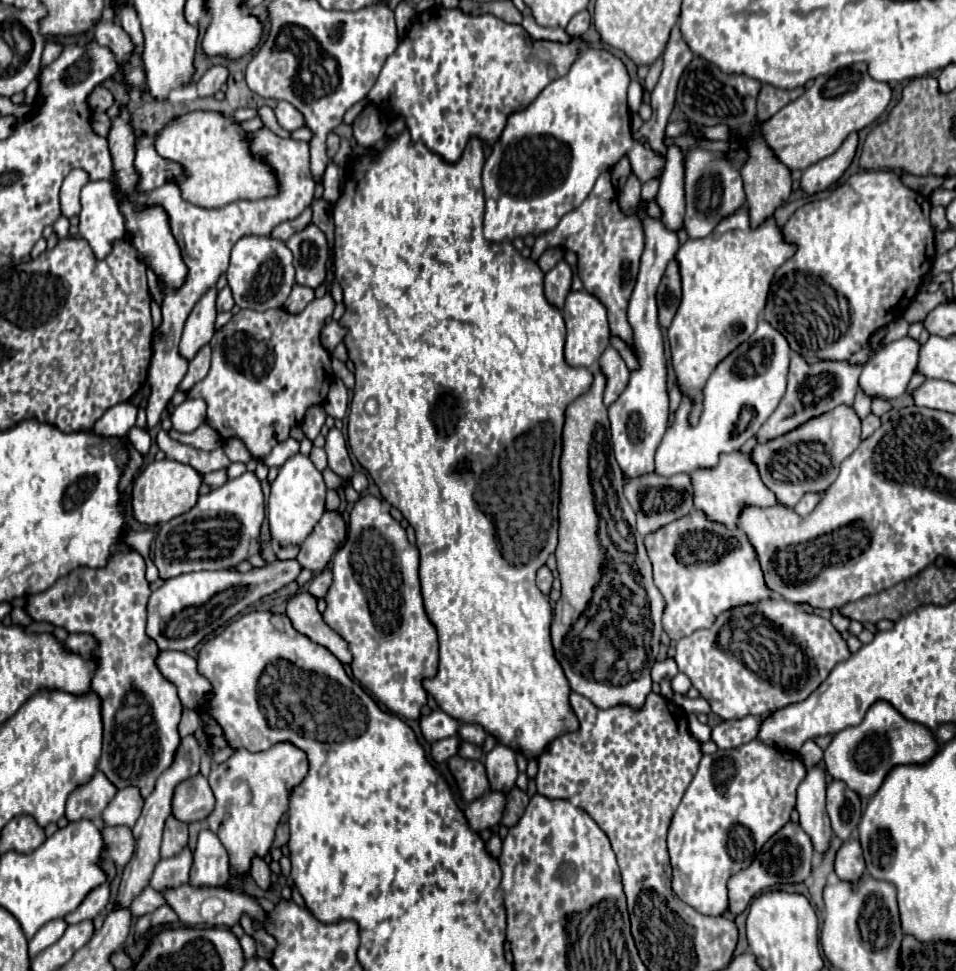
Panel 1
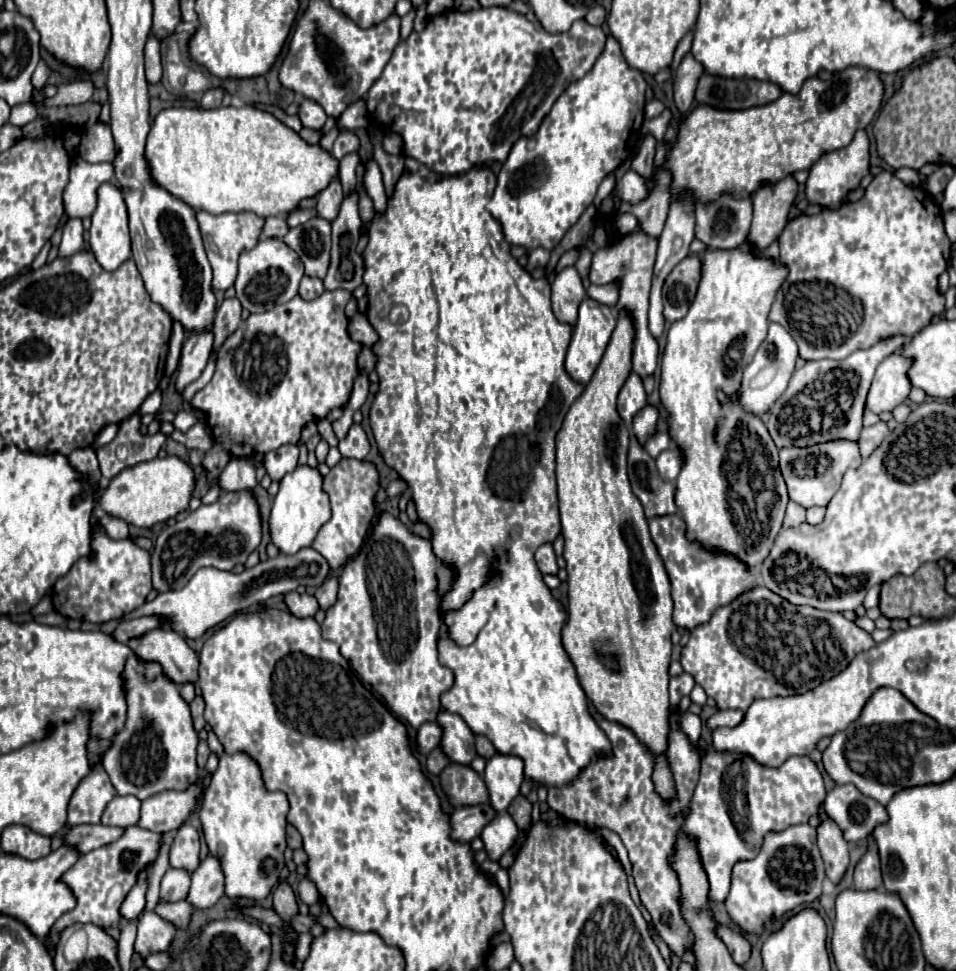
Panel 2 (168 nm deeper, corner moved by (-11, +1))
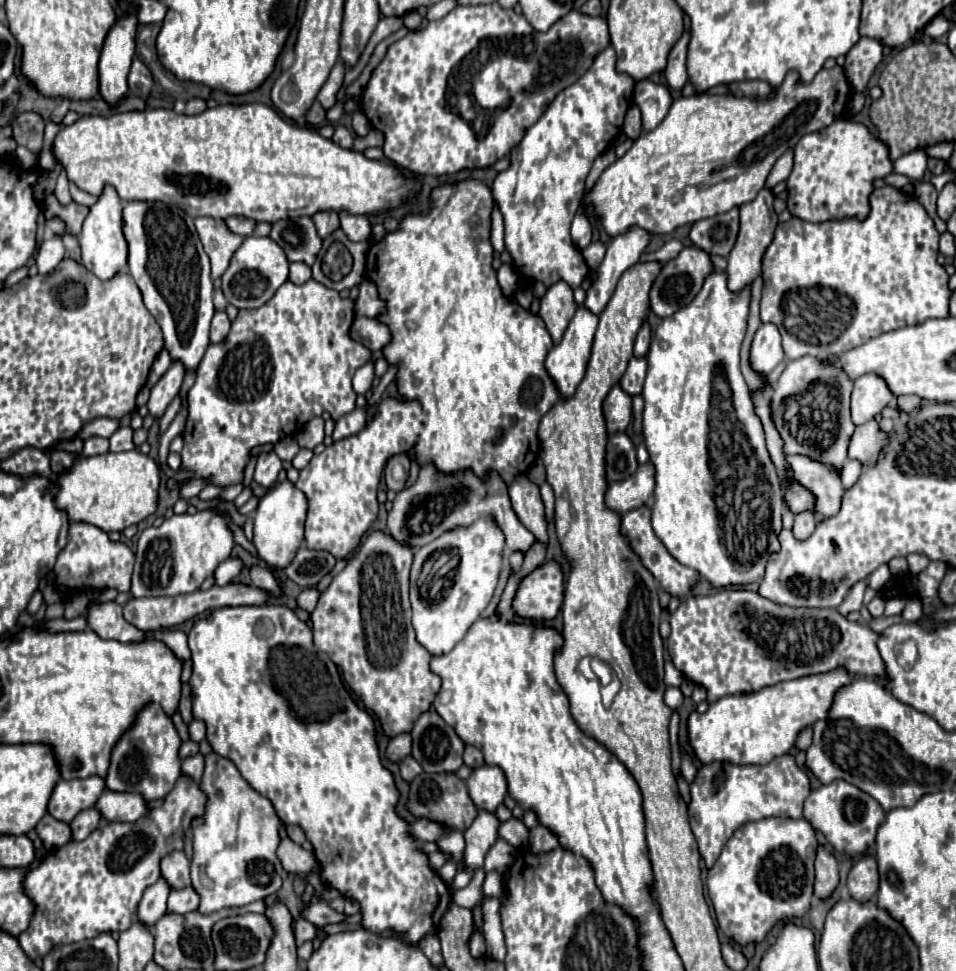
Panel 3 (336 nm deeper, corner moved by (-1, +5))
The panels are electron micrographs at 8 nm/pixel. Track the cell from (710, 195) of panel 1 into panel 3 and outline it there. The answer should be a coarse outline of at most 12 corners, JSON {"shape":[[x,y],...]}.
{"shape":[[738,209],[696,221],[690,239],[728,257],[738,235]]}

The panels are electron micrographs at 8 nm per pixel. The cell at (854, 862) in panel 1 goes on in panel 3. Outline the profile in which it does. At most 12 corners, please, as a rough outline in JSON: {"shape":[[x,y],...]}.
{"shape":[[860,857],[848,873],[848,891],[856,901],[878,893],[878,863]]}

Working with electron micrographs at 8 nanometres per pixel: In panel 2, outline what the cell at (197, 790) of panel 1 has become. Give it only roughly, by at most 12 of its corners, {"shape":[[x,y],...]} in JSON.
{"shape":[[204,785],[144,799],[138,827],[176,831],[200,811]]}

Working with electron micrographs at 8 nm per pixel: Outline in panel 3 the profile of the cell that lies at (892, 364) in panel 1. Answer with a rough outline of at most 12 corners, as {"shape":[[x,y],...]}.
{"shape":[[862,375],[852,389],[852,421],[874,419],[892,399],[878,375]]}

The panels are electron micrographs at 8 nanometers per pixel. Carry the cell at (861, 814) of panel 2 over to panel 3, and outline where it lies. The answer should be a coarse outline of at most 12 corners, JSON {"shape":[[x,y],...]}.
{"shape":[[844,779],[804,801],[834,851],[860,857],[886,813]]}

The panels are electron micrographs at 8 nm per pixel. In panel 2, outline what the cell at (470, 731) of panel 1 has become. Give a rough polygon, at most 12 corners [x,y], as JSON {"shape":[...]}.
{"shape":[[476,735],[478,755],[490,759],[496,755],[494,745],[484,735]]}

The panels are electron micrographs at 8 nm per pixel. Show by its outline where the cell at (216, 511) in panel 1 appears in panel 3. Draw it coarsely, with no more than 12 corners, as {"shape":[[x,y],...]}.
{"shape":[[172,515],[142,531],[132,597],[182,595],[230,557],[230,519]]}

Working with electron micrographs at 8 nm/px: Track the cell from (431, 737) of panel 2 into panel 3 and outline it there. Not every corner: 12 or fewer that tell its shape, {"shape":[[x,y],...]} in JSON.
{"shape":[[410,733],[396,735],[386,747],[390,761],[402,761],[410,755]]}

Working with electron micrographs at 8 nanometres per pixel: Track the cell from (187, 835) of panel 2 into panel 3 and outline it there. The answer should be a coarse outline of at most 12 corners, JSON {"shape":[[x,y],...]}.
{"shape":[[184,851],[162,857],[162,879],[172,889],[190,885]]}

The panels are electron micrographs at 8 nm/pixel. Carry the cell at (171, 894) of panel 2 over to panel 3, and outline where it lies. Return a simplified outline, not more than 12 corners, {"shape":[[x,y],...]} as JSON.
{"shape":[[150,885],[138,905],[138,921],[154,927],[166,913],[170,887]]}

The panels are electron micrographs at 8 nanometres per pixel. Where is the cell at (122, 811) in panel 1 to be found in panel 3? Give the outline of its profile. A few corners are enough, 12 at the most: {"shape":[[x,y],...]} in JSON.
{"shape":[[90,807],[70,821],[72,841],[86,839],[100,823]]}

